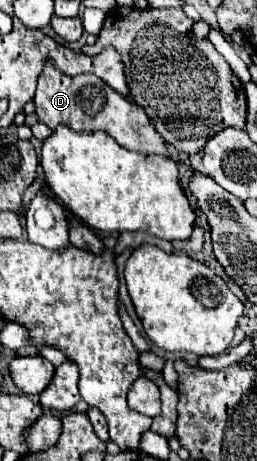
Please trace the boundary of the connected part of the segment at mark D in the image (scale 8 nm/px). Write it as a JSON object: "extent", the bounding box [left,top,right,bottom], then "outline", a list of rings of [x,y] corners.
{"extent":[33,62,167,156],"outline":[[[49,62],[39,76],[33,102],[35,102],[35,114],[39,116],[39,122],[47,124],[51,130],[55,130],[59,124],[65,124],[77,132],[103,130],[109,136],[113,136],[119,146],[127,150],[167,156],[167,148],[161,134],[157,134],[153,122],[149,122],[141,106],[129,102],[125,96],[115,92],[109,84],[105,84],[95,74],[81,74],[77,78],[69,78]]]}

